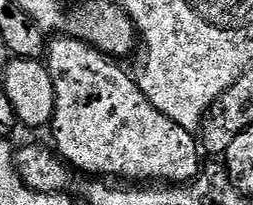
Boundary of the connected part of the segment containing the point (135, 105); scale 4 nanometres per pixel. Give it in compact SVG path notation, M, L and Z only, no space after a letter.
M56 35L47 42L46 64L50 79L54 79L56 96L50 132L56 140L54 148L57 154L71 168L73 165L100 179L123 179L128 183L187 183L200 173L202 149L197 138L155 109L146 95L142 95L135 80L129 74L127 77L107 53L101 53L93 45L75 37Z

